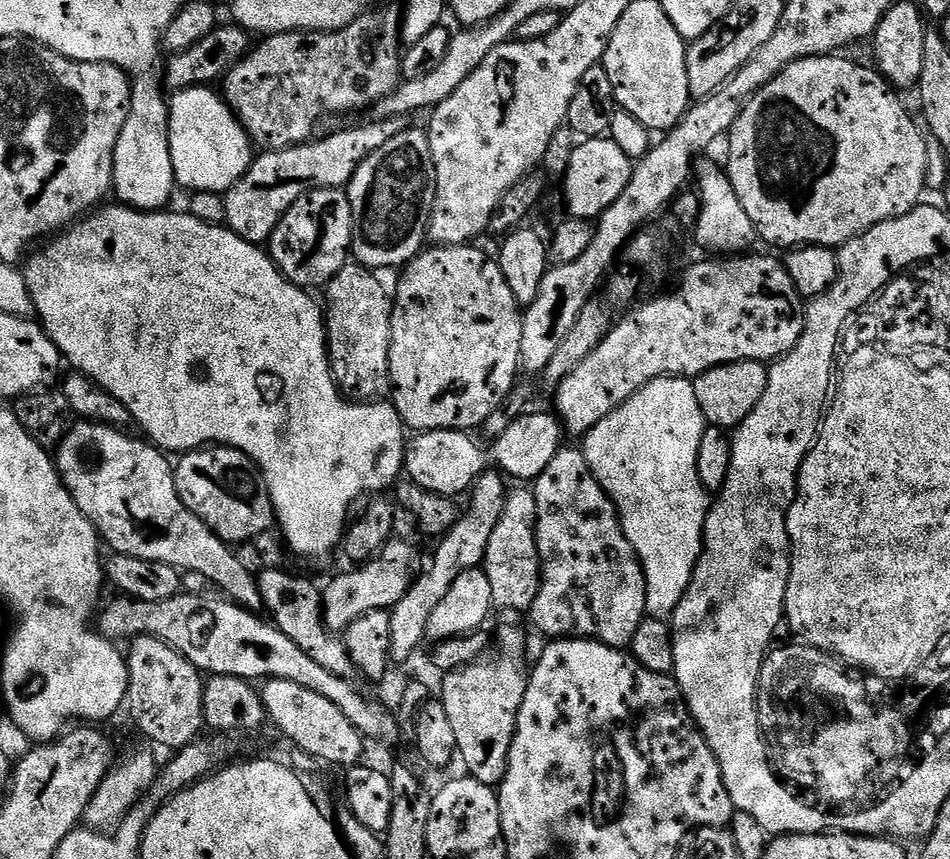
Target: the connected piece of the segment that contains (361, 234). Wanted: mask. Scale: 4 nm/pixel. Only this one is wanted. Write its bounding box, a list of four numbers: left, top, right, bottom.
[346,126,436,270]

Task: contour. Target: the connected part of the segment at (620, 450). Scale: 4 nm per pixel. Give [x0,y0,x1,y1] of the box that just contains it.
[582,376,710,621]

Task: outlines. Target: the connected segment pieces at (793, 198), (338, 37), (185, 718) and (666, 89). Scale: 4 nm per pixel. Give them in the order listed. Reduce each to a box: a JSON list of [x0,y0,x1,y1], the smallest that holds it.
[[726,54,930,250],[222,7,402,152],[127,636,206,750],[602,12,690,134]]

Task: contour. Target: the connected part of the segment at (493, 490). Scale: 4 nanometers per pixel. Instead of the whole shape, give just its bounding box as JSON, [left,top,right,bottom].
[390,470,508,665]

